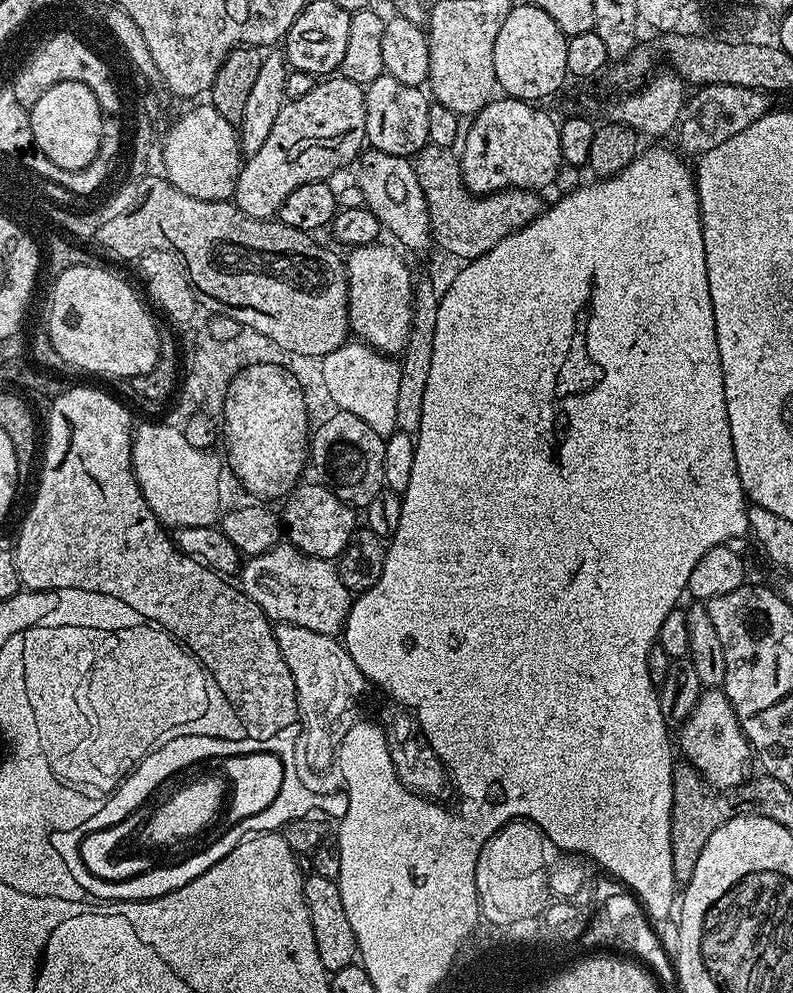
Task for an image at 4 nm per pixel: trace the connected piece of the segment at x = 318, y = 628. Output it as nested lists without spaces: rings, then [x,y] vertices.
[[[281,542],[262,554],[247,557],[239,569],[239,576],[239,587],[269,620],[306,626],[306,630],[327,636],[339,637],[343,633],[354,596],[342,582],[333,561],[306,556],[291,544]]]

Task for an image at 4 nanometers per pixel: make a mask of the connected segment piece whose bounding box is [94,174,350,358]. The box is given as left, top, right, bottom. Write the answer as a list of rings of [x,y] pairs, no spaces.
[[[163,175],[158,176],[140,176],[137,180],[132,180],[129,184],[124,184],[106,203],[105,222],[100,224],[98,234],[94,237],[95,243],[100,243],[106,251],[112,256],[117,256],[120,260],[129,260],[135,262],[139,260],[143,252],[150,250],[170,250],[170,254],[174,254],[182,262],[182,266],[186,270],[186,274],[192,283],[192,289],[196,295],[196,303],[201,309],[204,308],[208,314],[216,313],[234,318],[241,328],[249,328],[250,330],[258,330],[258,334],[266,334],[266,338],[270,338],[270,342],[278,342],[278,346],[282,346],[282,350],[294,350],[294,354],[299,356],[314,356],[322,358],[326,354],[330,354],[330,350],[338,350],[338,346],[349,343],[350,329],[348,326],[348,269],[345,261],[340,260],[328,248],[323,248],[315,239],[315,235],[303,232],[302,230],[294,230],[294,226],[286,226],[280,223],[279,219],[259,220],[258,218],[250,218],[247,214],[237,208],[235,203],[227,200],[220,201],[200,201],[198,198],[188,197],[186,194],[178,191]]]

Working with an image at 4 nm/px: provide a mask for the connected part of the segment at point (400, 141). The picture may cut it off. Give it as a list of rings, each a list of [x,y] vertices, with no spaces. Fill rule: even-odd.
[[[387,74],[367,84],[364,88],[366,140],[375,151],[412,158],[424,149],[428,143],[426,114],[430,100],[422,93],[420,88],[406,86],[406,82],[398,82],[398,78]]]

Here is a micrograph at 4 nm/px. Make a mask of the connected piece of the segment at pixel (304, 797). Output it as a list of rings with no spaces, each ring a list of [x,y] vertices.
[[[301,721],[290,723],[274,734],[273,738],[260,740],[253,736],[242,734],[237,737],[235,741],[235,753],[237,755],[244,755],[248,752],[268,752],[274,753],[283,763],[288,766],[284,769],[284,776],[282,786],[278,792],[278,796],[270,802],[264,811],[268,812],[268,816],[264,816],[264,832],[275,832],[283,829],[285,824],[294,820],[305,819],[314,808],[326,812],[333,820],[339,820],[344,817],[349,810],[349,798],[345,791],[340,792],[326,792],[326,790],[315,791],[313,795],[304,789],[302,780],[300,780],[295,767],[293,765],[295,758],[295,746],[297,740],[302,734],[303,724]]]

